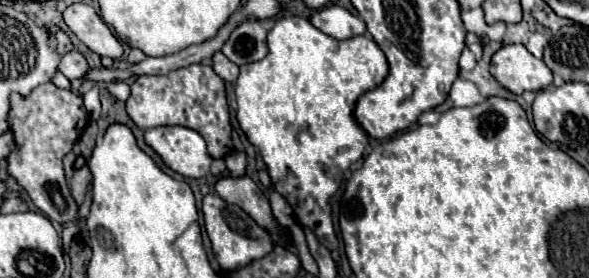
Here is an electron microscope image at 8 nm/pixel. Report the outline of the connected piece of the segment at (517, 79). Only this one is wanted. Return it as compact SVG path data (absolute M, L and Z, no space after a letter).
M503 45L491 59L491 75L511 93L541 91L553 83L551 69L537 57L533 57L525 45Z

